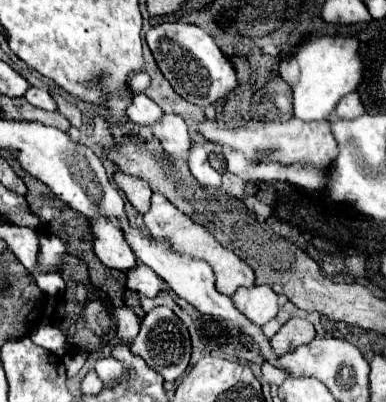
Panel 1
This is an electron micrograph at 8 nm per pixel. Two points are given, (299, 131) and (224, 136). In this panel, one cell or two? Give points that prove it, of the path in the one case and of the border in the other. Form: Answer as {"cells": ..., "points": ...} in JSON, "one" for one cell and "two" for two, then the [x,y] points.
{"cells":"one","points":[[262,136]]}

